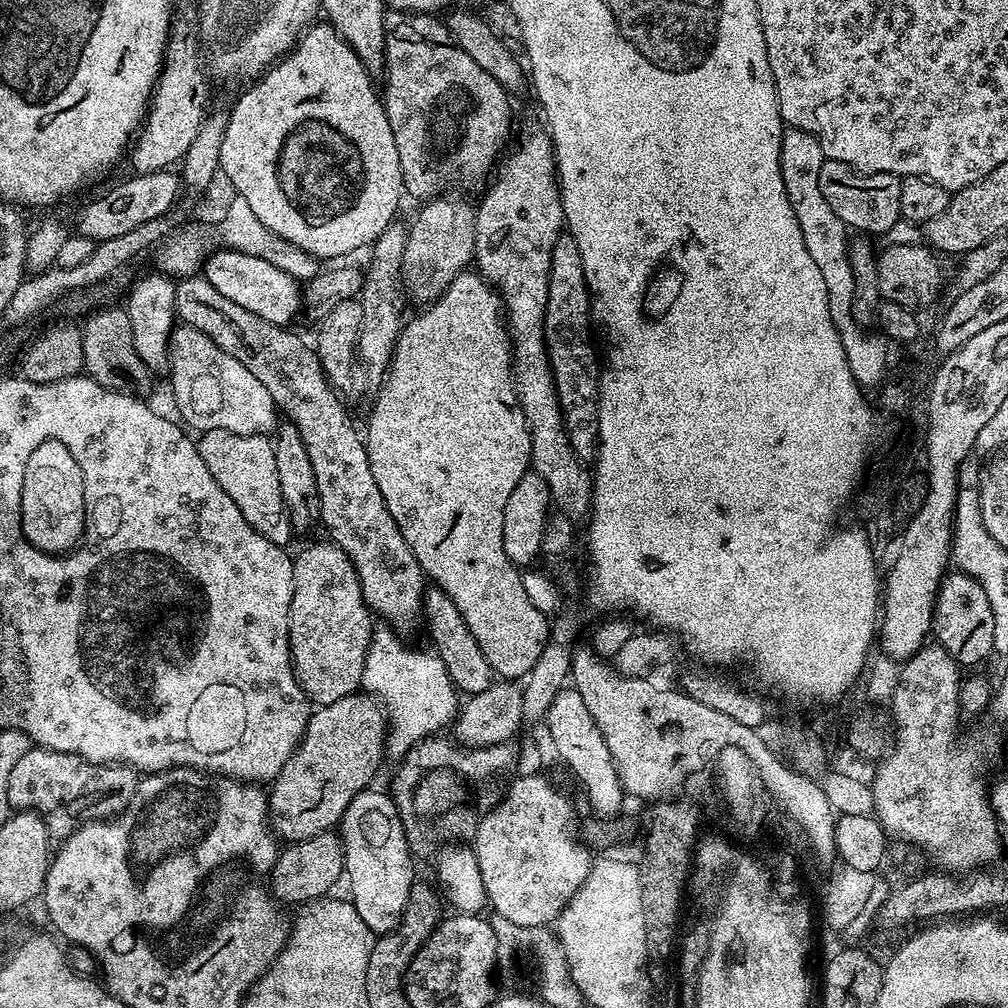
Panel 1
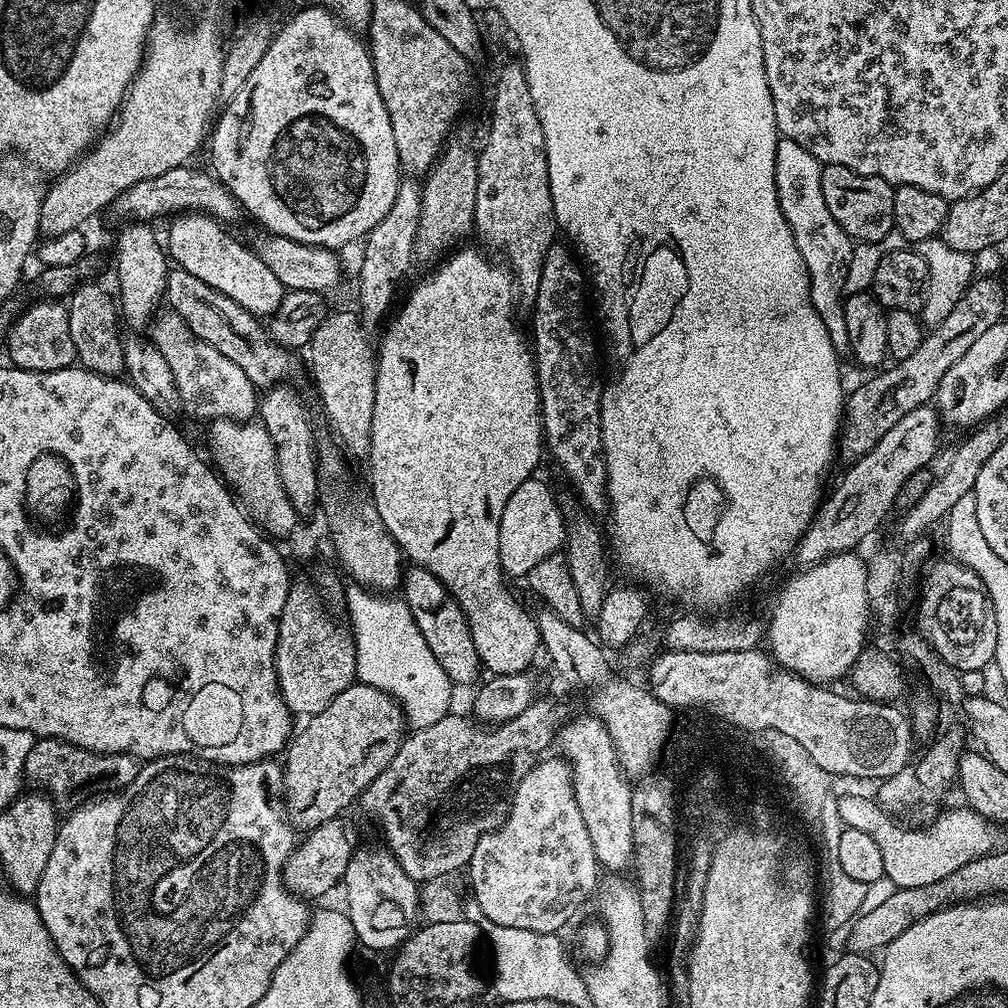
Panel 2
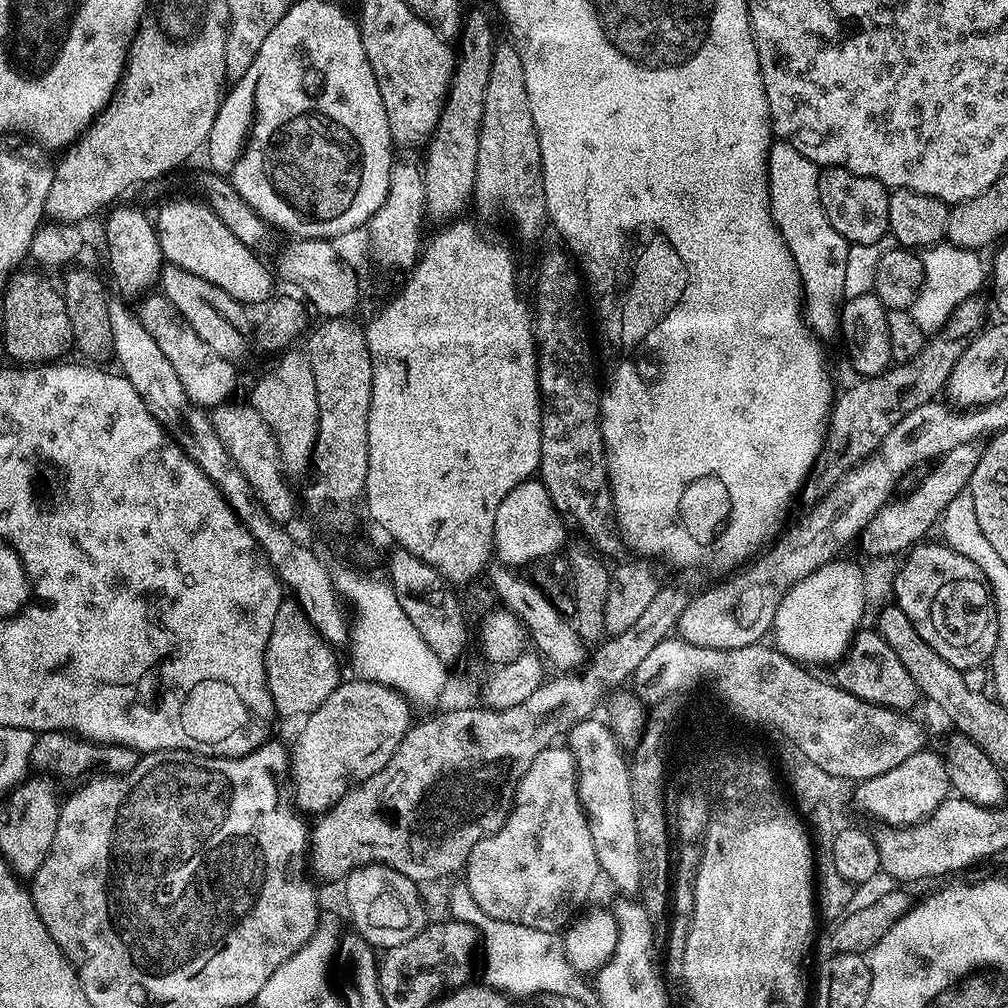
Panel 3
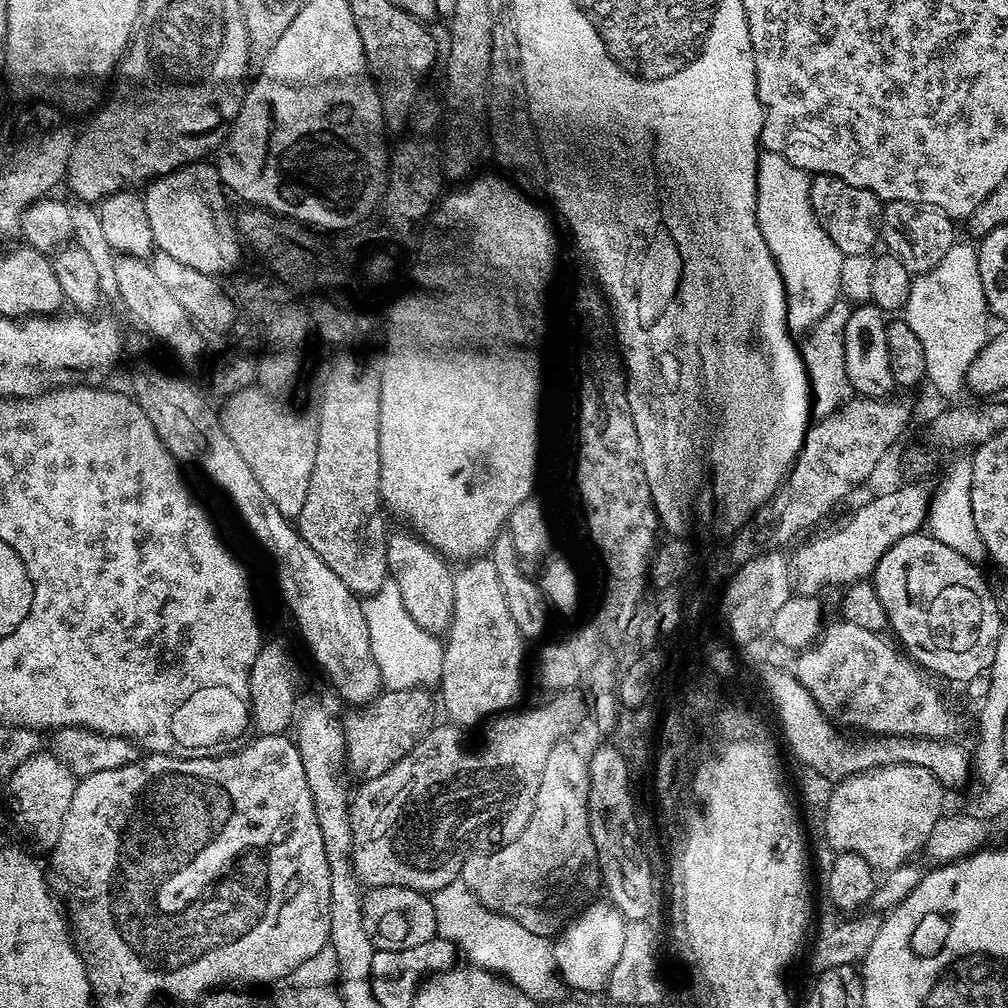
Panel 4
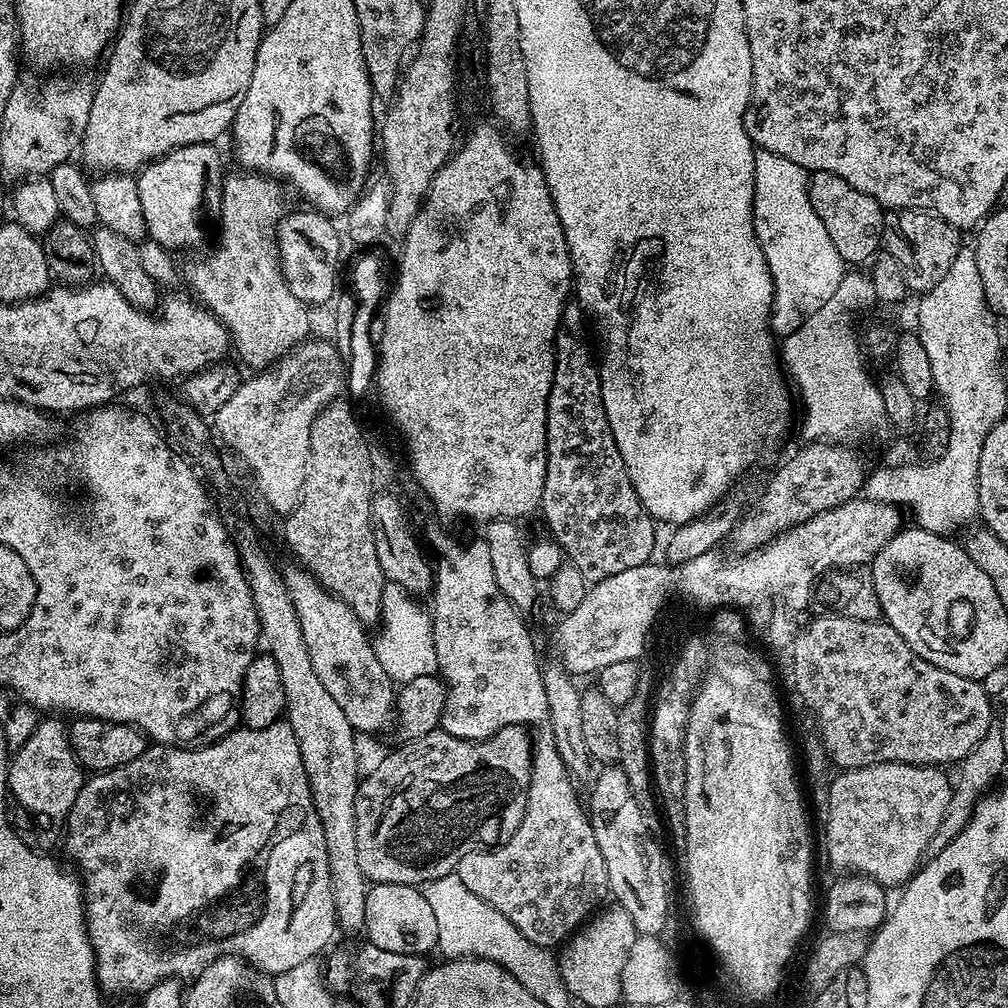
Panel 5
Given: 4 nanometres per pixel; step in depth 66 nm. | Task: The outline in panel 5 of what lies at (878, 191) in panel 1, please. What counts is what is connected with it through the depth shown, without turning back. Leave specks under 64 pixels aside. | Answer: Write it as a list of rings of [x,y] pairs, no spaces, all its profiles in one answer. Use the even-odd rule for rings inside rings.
[[[829,172],[811,173],[808,193],[810,206],[814,206],[814,214],[822,218],[822,226],[826,226],[826,231],[829,232],[830,239],[834,241],[834,247],[838,249],[845,265],[867,265],[881,251],[885,209],[881,208],[877,200],[870,198],[870,194],[854,190],[850,182]]]

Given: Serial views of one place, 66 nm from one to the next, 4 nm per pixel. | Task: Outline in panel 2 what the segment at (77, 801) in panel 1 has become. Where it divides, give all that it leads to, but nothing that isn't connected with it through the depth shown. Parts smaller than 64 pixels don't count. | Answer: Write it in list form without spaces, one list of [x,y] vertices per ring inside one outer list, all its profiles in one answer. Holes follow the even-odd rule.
[[[40,738],[33,743],[30,754],[26,754],[24,775],[29,785],[32,783],[41,793],[57,798],[56,796],[72,796],[83,784],[92,784],[95,780],[105,780],[112,784],[108,786],[113,789],[122,789],[134,782],[134,778],[138,778],[141,767],[139,756],[125,752],[91,752],[65,740]]]

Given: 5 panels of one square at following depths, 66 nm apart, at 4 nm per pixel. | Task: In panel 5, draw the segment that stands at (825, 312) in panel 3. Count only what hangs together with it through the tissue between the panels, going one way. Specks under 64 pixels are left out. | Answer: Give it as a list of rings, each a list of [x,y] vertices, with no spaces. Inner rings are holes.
[[[763,150],[757,151],[754,158],[754,202],[752,221],[758,246],[766,258],[766,266],[772,279],[772,330],[777,337],[789,336],[806,318],[818,314],[834,290],[842,282],[846,271],[844,260],[834,247],[822,218],[814,214],[810,206],[807,168]]]

